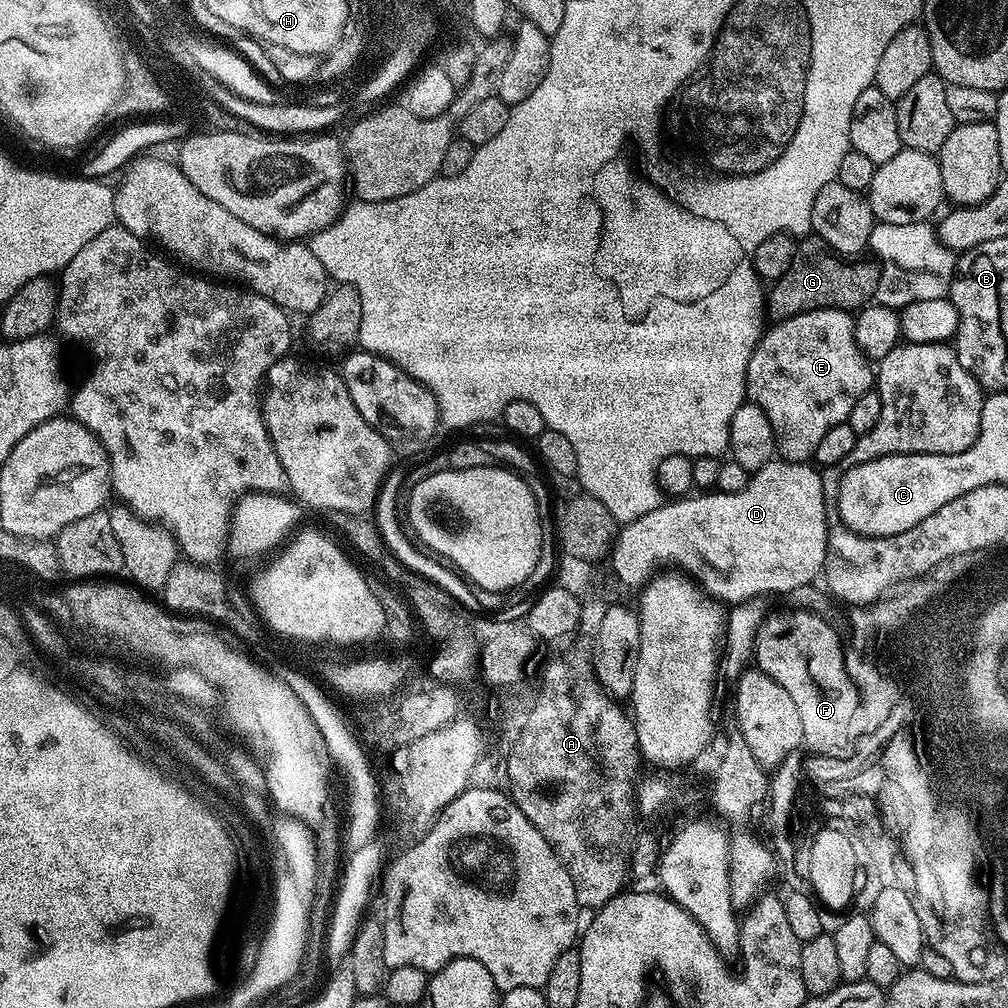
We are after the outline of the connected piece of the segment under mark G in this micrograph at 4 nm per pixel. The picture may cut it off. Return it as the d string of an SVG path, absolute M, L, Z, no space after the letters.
M809 234L803 237L796 245L794 262L790 262L790 270L786 270L786 274L782 274L782 278L778 278L767 289L767 319L779 322L819 308L863 308L873 299L878 289L881 271L881 265L875 259L864 259L841 256L821 236Z

